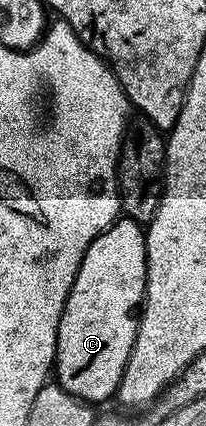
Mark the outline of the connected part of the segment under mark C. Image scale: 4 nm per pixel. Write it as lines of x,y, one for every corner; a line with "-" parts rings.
121,217
103,233
98,233
81,259
77,279
69,291
69,299
63,308
61,323
57,331
57,347
53,377
69,395
80,397
88,403
107,401
119,392
129,355
135,346
139,330
139,312
147,295
147,235
144,226
136,221

